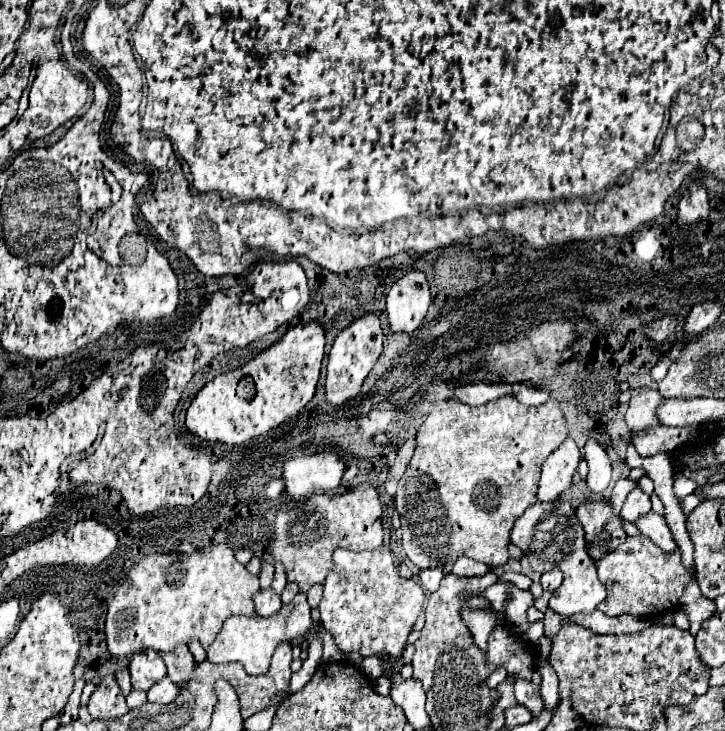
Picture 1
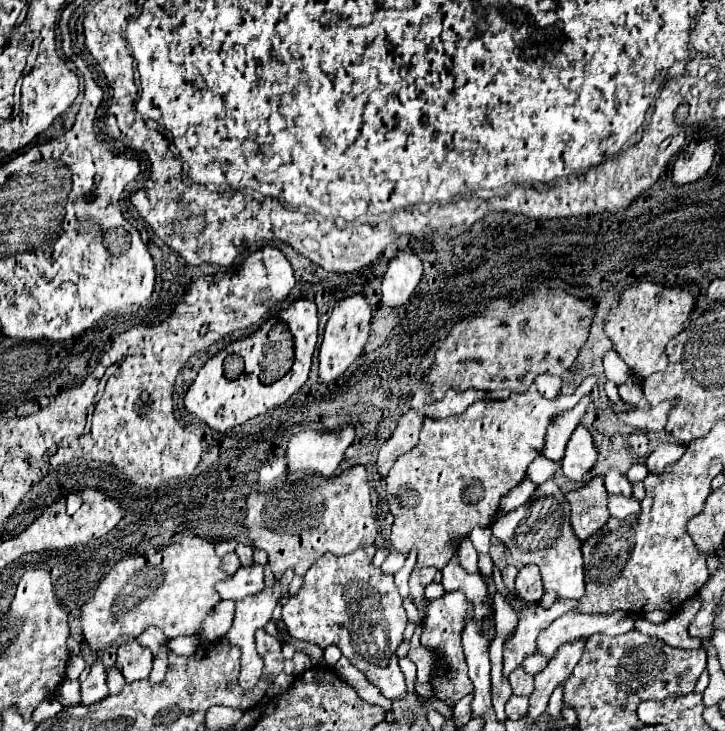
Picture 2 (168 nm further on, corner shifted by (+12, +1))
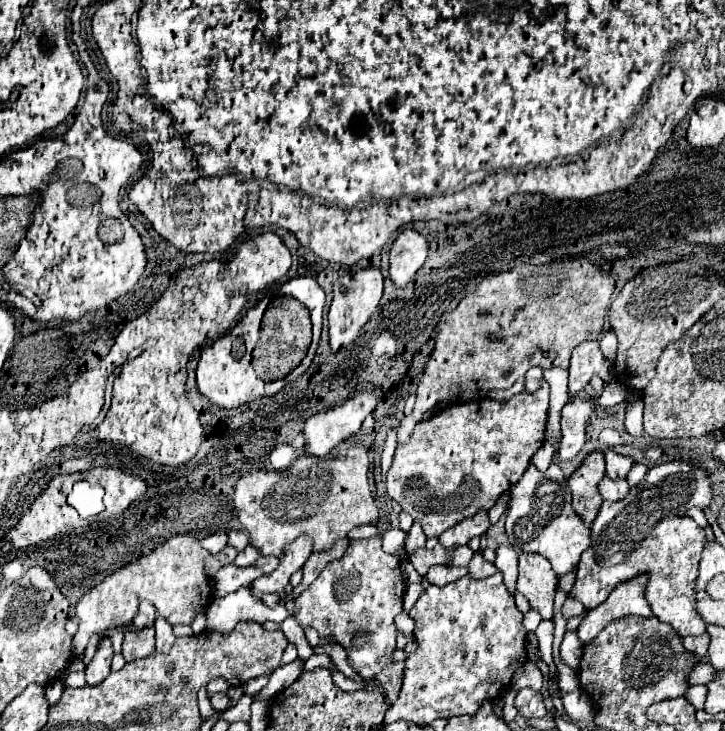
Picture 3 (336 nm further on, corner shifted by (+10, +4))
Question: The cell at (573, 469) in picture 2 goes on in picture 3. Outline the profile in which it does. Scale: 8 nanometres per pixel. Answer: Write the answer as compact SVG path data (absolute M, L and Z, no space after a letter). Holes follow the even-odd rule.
M574 398L562 410L562 446L558 450L560 460L572 460L586 442L586 422L592 402L582 402L584 398Z

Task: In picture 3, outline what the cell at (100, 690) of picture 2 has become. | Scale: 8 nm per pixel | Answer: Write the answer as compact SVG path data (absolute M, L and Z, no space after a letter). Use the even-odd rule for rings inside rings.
M104 636L100 646L98 646L96 656L86 666L86 682L88 682L88 686L102 684L102 680L106 680L106 676L110 674L110 660L112 660L112 644L110 644L110 638Z

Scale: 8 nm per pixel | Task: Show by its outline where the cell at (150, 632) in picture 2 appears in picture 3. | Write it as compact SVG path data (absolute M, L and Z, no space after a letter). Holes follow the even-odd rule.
M142 600L138 612L132 622L136 628L153 627L155 623L156 608L149 602Z

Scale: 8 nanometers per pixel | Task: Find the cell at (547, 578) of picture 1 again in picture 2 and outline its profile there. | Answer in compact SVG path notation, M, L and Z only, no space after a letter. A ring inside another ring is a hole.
M524 565L516 575L514 593L526 603L538 603L544 595L540 569L536 565Z

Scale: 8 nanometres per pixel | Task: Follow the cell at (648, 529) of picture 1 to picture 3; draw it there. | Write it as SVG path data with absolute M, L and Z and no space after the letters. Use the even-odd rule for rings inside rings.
M604 478L598 488L600 488L600 496L610 502L622 500L630 492L630 484L626 480L610 480L610 478Z

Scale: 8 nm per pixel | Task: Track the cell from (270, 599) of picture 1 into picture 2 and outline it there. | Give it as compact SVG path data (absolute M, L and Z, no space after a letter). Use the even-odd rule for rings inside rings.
M252 563L252 567L240 567L232 577L218 581L214 587L222 599L232 601L256 595L256 591L264 589L264 567L258 563Z

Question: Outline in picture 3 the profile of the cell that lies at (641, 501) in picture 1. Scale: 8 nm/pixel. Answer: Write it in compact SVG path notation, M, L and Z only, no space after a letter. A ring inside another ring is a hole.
M608 450L604 456L606 456L606 476L612 480L624 480L628 476L634 460L628 456L616 454L612 450Z

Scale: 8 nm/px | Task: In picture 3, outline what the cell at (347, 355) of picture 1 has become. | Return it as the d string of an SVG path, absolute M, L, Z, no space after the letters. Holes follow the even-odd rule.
M364 268L364 270L358 270L354 274L340 276L334 282L334 300L332 300L332 306L328 312L330 350L332 352L338 352L340 348L350 346L358 338L362 326L370 320L370 316L374 314L374 310L380 304L382 284L384 284L384 278L382 278L382 272L378 268Z

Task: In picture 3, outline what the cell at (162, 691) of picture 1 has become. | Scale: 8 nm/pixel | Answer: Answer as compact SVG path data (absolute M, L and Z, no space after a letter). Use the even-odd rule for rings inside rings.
M158 614L158 618L156 618L154 630L156 630L156 650L162 652L162 654L170 652L176 636L174 636L174 632L172 632L172 626L170 626L160 614Z

